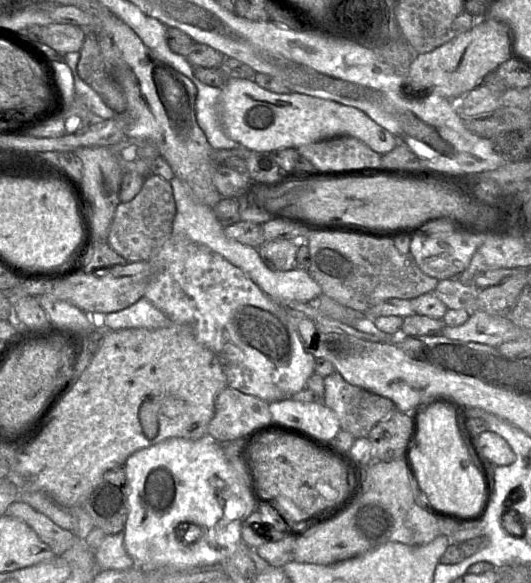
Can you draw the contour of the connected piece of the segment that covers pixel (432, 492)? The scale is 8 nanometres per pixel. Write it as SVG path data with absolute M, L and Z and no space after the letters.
M442 404L431 406L419 416L418 426L411 460L426 499L437 509L463 518L480 516L487 501L487 486L470 460L454 410Z

